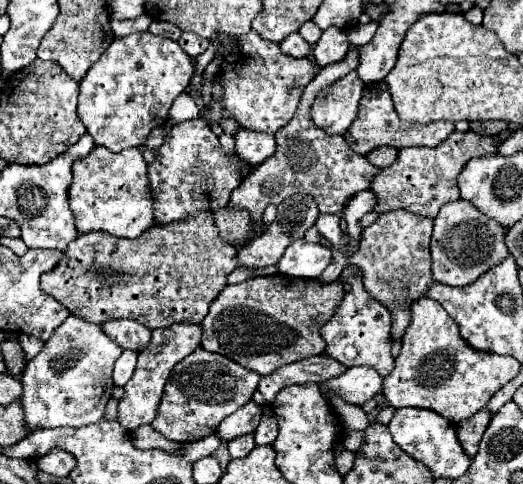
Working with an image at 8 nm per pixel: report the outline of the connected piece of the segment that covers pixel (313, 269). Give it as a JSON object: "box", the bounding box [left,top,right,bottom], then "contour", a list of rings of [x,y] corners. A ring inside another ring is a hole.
{"box":[278,240,332,278],"contour":[[[306,240],[292,242],[278,262],[282,274],[292,278],[318,278],[332,260],[332,250]]]}

